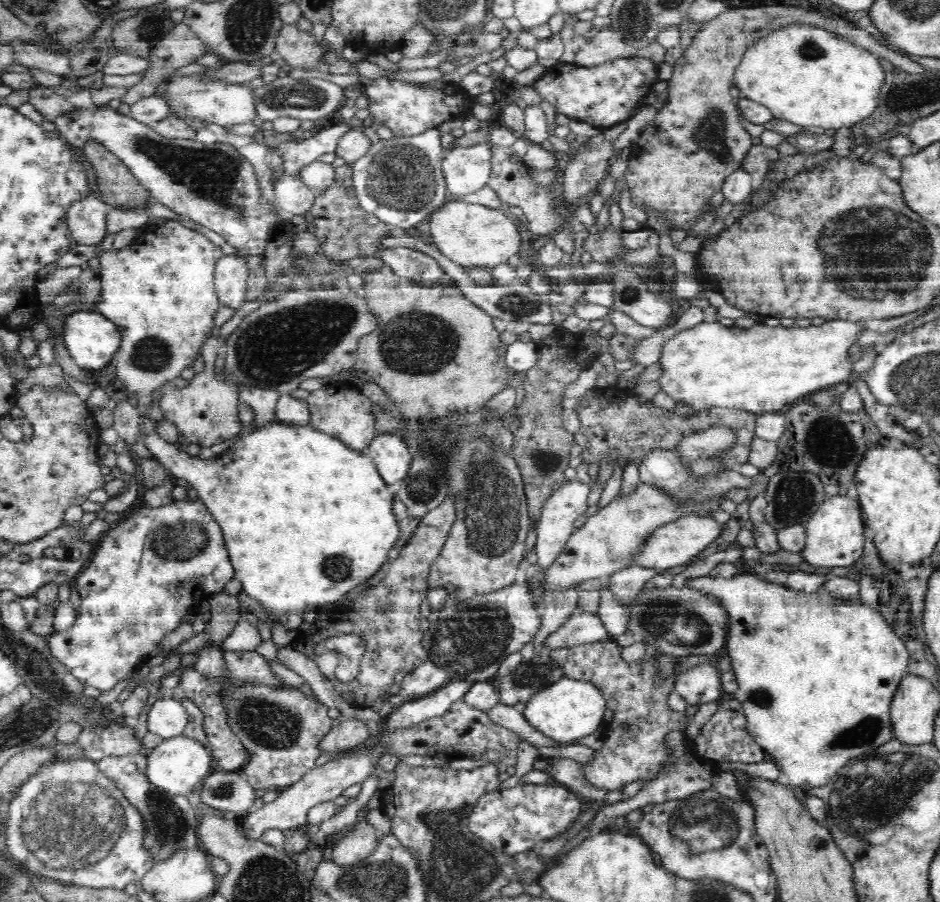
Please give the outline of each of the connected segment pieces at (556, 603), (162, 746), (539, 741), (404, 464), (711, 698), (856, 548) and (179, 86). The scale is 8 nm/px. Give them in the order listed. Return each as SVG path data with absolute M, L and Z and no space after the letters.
M577 591L544 594L542 602L545 606L545 613L542 617L542 626L540 626L538 634L536 634L536 638L532 638L533 653L540 655L548 634L552 634L560 626L564 626L564 622L568 622L568 618L576 612L576 608L579 608L578 596L579 593Z
M178 734L164 739L147 756L147 779L158 789L166 790L170 794L182 794L188 798L195 792L194 786L209 774L211 765L211 751L204 747L204 743Z
M499 703L495 709L488 710L488 719L499 726L504 726L513 733L516 733L521 740L527 740L531 745L538 747L565 748L569 744L560 744L551 738L548 738L532 728L532 725L526 721L523 714L515 710L513 706Z
M377 434L370 442L369 456L384 482L396 489L401 480L408 474L412 455L409 448L398 434Z
M715 661L700 663L676 677L676 694L688 705L719 701L722 694L721 671Z
M854 493L850 496L828 497L820 508L805 522L806 542L799 552L803 560L814 566L850 566L864 550L865 517Z
M198 76L176 78L168 82L168 102L174 112L180 116L196 116L206 122L214 122L227 127L234 124L250 123L257 116L255 111L254 89L242 86L242 83L208 82Z

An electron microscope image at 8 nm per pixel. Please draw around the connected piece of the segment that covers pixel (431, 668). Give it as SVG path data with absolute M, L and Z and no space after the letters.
M424 660L420 666L408 672L403 680L402 693L406 698L412 700L444 687L450 681L450 676L447 670L436 666L435 662Z

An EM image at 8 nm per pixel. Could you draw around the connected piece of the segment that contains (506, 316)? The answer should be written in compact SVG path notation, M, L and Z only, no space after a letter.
M421 238L415 239L416 246L414 246L414 249L438 262L445 276L449 276L452 281L456 283L455 287L457 287L470 302L473 302L476 306L485 310L491 317L506 320L508 323L516 321L527 325L552 324L553 309L546 301L546 296L534 293L528 287L527 282L517 279L511 284L504 286L484 286L484 284L476 284L476 282L470 278L464 267L455 264L455 262L452 262L442 255L436 249L435 245L433 246L433 244L427 242L427 240L421 240Z

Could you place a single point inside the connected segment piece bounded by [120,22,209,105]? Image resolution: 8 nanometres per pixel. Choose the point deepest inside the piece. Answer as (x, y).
(179, 46)

